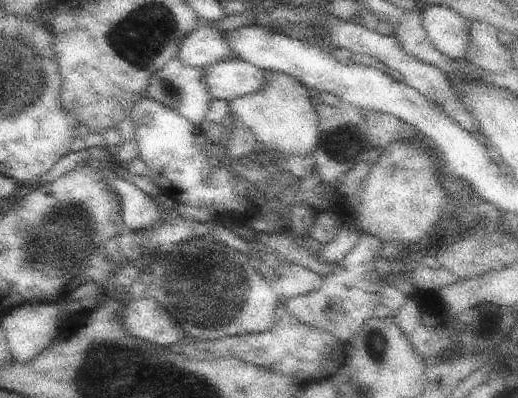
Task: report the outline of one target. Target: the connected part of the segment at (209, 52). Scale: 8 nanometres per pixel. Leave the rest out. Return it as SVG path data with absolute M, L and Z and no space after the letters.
M199 24L183 38L175 56L184 65L202 69L231 57L232 53L222 32L203 24Z

